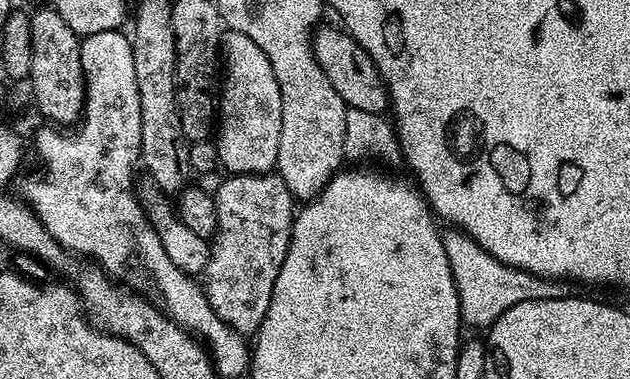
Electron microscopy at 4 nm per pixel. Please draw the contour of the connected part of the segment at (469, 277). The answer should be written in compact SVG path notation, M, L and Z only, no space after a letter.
M455 228L447 230L442 233L442 244L445 246L445 254L449 259L454 286L457 288L460 319L466 327L467 325L475 326L481 330L489 328L513 304L525 303L526 300L570 297L573 288L568 281L539 277L528 270L505 265L485 252L467 234Z

